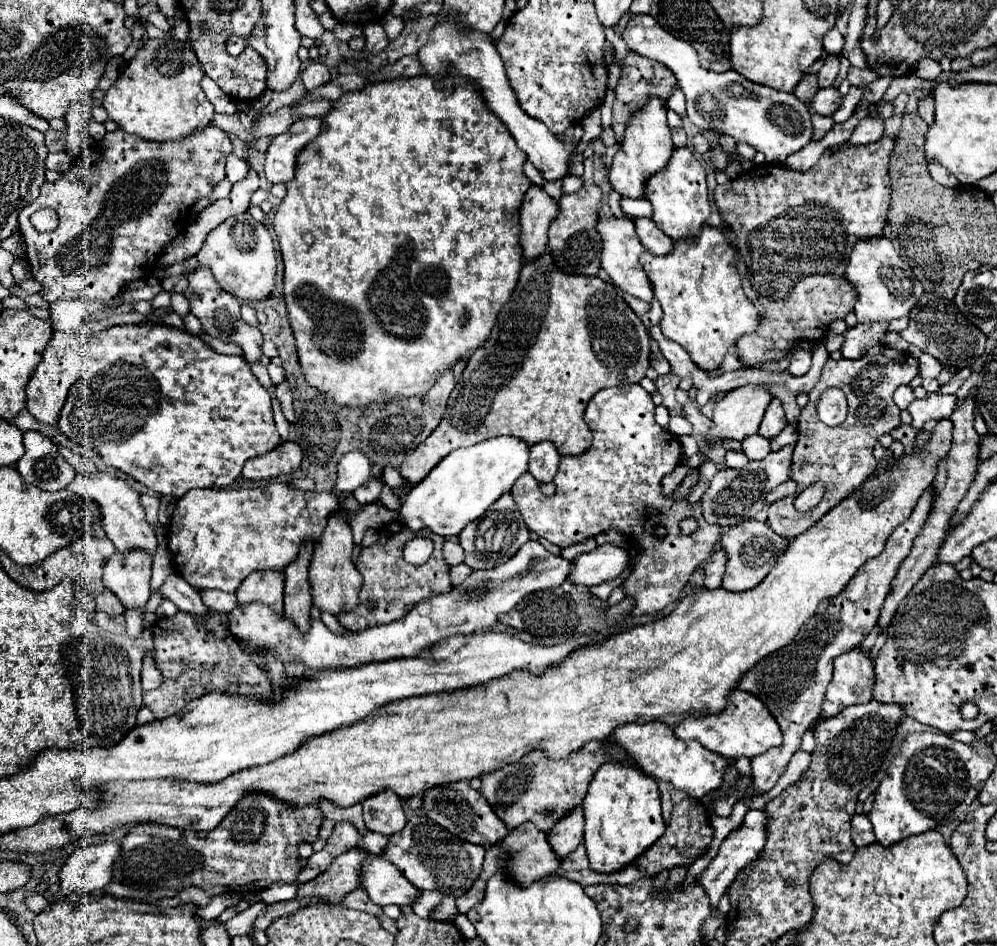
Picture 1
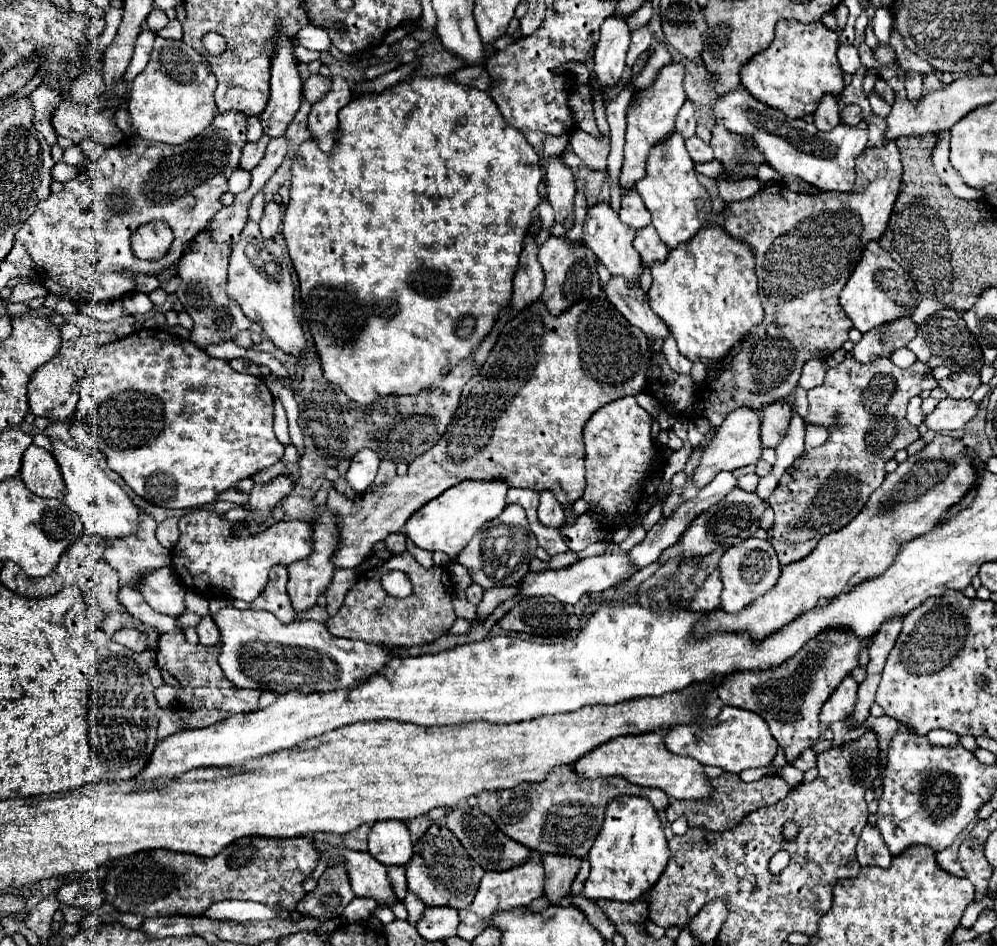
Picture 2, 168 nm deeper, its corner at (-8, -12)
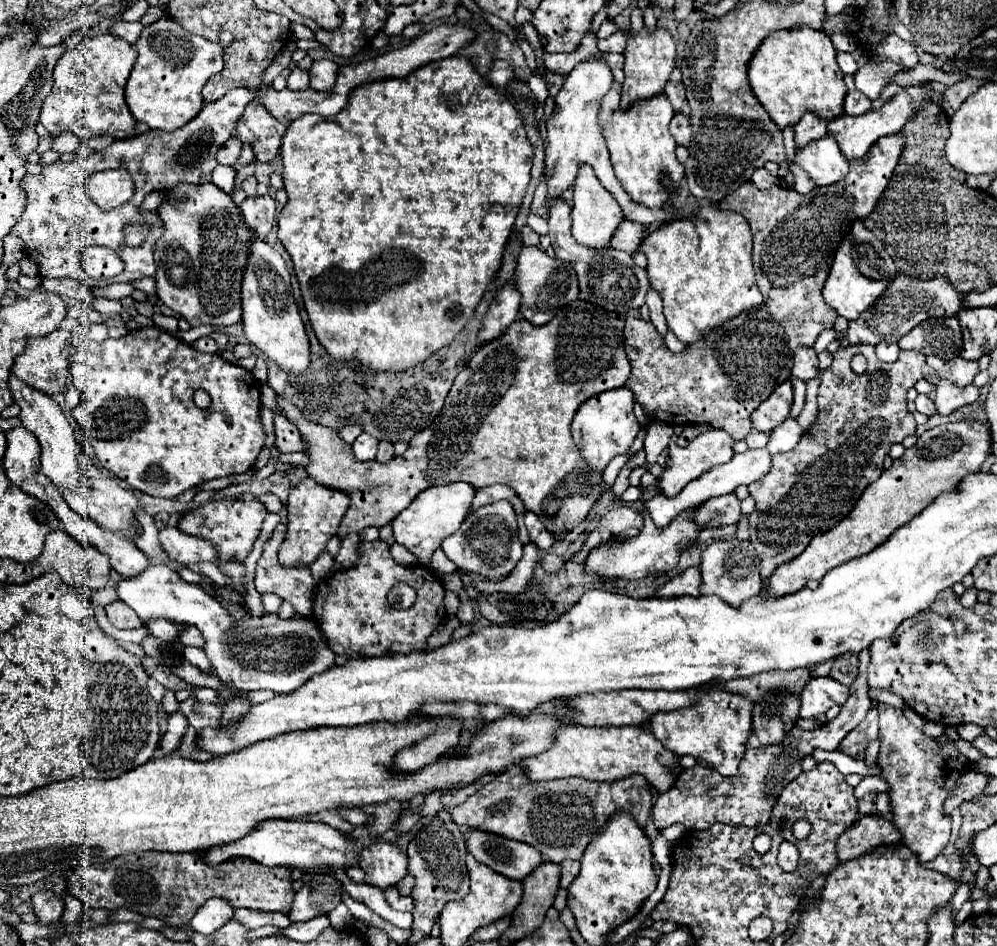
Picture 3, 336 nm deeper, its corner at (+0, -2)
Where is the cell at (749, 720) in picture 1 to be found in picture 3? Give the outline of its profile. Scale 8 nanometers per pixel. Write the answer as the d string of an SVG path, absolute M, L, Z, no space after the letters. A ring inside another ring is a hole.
M711 689L701 695L693 707L673 711L669 715L655 715L649 723L651 733L663 743L665 749L683 755L693 755L699 765L707 765L725 777L737 775L739 761L745 755L745 743L753 733L753 703L741 695L721 689Z

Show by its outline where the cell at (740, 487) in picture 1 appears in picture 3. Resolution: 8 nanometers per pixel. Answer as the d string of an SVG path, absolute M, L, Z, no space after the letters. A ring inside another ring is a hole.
M735 493L707 499L695 511L695 523L699 529L717 529L725 525L735 525L741 517L739 499Z

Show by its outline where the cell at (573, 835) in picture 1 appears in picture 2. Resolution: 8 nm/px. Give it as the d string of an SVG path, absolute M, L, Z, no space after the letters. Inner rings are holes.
M543 855L543 869L545 869L545 889L543 895L557 905L561 897L569 895L571 883L579 871L581 859L565 857L565 855Z

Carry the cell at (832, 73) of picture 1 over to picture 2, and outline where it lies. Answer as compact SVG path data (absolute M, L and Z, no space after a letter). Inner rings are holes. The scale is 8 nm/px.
M833 95L823 97L823 101L819 103L817 111L813 113L813 117L815 117L813 123L815 123L817 129L821 129L821 131L831 131L833 127L837 127L837 125L841 123L837 103L839 103L839 99L835 99Z

